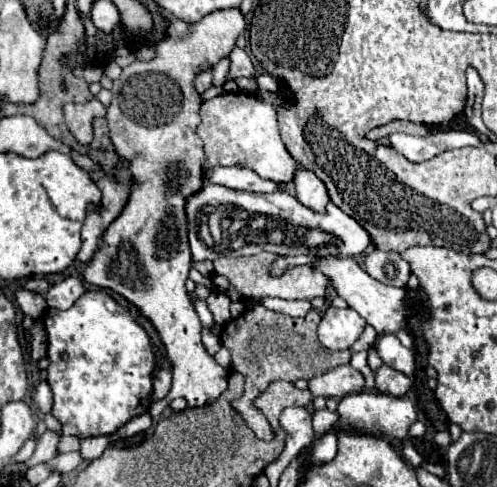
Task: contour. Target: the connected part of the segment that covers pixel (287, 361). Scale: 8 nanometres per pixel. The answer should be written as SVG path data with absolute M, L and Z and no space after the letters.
M257 305L243 313L237 319L229 321L223 329L221 343L233 353L233 369L245 373L245 393L241 399L233 401L233 409L241 413L245 425L263 441L271 441L275 431L271 429L267 417L251 405L257 393L265 391L265 387L277 379L285 379L295 383L297 379L313 379L331 371L337 365L347 365L351 355L349 351L329 351L317 339L317 325L321 321L321 313L311 309L305 317L289 317L285 313L275 313Z

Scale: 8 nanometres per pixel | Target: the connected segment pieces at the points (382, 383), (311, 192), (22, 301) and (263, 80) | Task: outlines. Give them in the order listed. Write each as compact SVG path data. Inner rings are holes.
M381 365L375 371L375 387L381 393L389 393L389 395L405 395L411 387L411 379L395 369L391 369L389 365Z
M299 169L295 173L293 183L295 183L295 197L299 203L313 209L315 213L325 213L327 203L331 203L329 191L327 191L325 183L313 171Z
M19 289L19 291L15 291L15 301L19 303L21 311L33 319L39 319L45 313L45 299L39 293Z
M267 73L265 75L257 75L257 81L259 81L259 89L271 91L271 93L279 93L279 85L271 75L267 75Z

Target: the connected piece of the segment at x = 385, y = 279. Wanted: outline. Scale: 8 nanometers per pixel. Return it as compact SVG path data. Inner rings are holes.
M375 249L365 257L365 271L373 279L393 287L405 287L411 273L409 263L397 251L387 253L381 249Z

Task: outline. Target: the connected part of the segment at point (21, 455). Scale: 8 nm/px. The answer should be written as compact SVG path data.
M29 439L23 447L21 447L21 451L17 453L17 455L13 455L13 461L27 461L31 455L33 455L33 451L35 451L35 445L37 445L37 439Z

